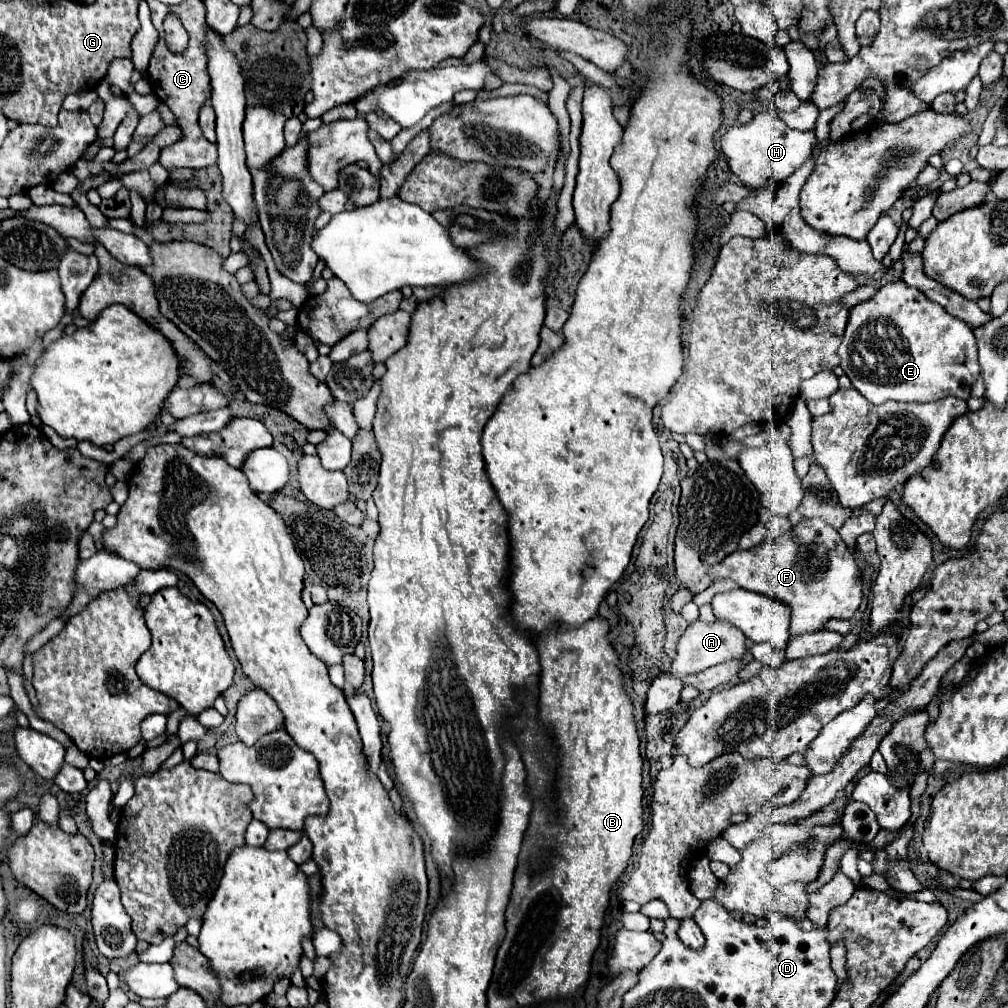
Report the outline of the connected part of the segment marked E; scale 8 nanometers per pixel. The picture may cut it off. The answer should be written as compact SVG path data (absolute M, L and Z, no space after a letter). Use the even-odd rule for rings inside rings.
M888 282L878 288L874 298L858 302L850 308L846 334L838 348L838 356L842 360L840 366L850 378L852 386L872 404L884 404L886 400L932 402L944 396L968 400L972 384L980 376L980 366L976 358L976 338L972 328L960 318L948 314L926 294L906 286L904 282Z

